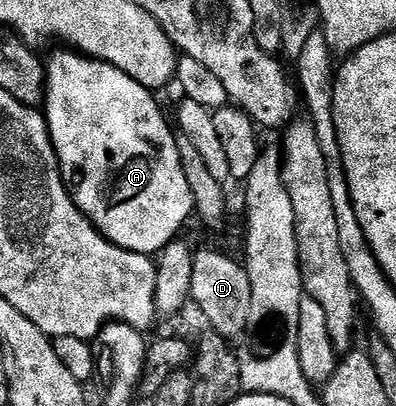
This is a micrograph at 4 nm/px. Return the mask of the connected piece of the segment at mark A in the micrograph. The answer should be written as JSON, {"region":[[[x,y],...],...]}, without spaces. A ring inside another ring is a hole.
{"region":[[[56,49],[49,59],[46,59],[46,118],[48,121],[48,131],[52,135],[52,144],[56,150],[56,156],[60,162],[60,172],[64,178],[64,184],[68,186],[68,192],[72,195],[72,200],[78,205],[78,209],[88,218],[89,221],[110,242],[118,245],[124,251],[133,251],[139,255],[155,256],[164,250],[167,243],[173,242],[177,238],[176,235],[184,227],[184,222],[194,215],[194,204],[192,194],[190,193],[190,185],[186,185],[186,177],[182,174],[182,161],[178,157],[178,145],[176,144],[177,132],[174,130],[173,124],[166,116],[160,112],[160,107],[156,104],[156,99],[151,90],[142,86],[138,81],[134,81],[134,77],[130,77],[126,73],[122,73],[122,69],[118,69],[114,65],[104,63],[101,59],[92,59],[89,55],[81,55],[75,49]]]}

